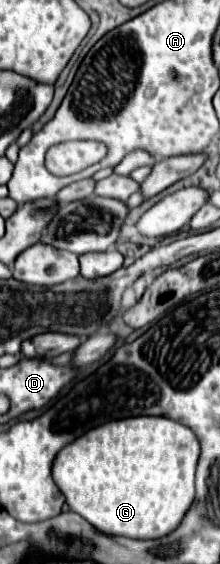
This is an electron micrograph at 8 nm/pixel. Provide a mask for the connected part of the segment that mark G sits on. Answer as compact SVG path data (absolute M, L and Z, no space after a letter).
M138 416L106 422L64 446L54 460L52 478L66 496L70 510L86 518L96 530L152 540L174 532L194 504L194 472L198 458L200 442L188 426L164 416Z

